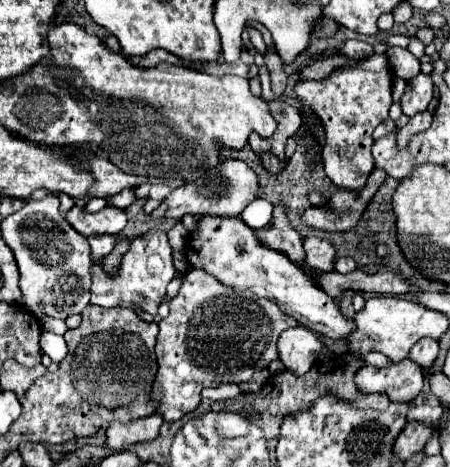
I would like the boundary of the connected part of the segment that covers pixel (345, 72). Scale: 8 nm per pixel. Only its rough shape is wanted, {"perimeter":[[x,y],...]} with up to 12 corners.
{"perimeter":[[371,55],[295,97],[323,123],[325,173],[359,191],[389,117],[391,65]]}

